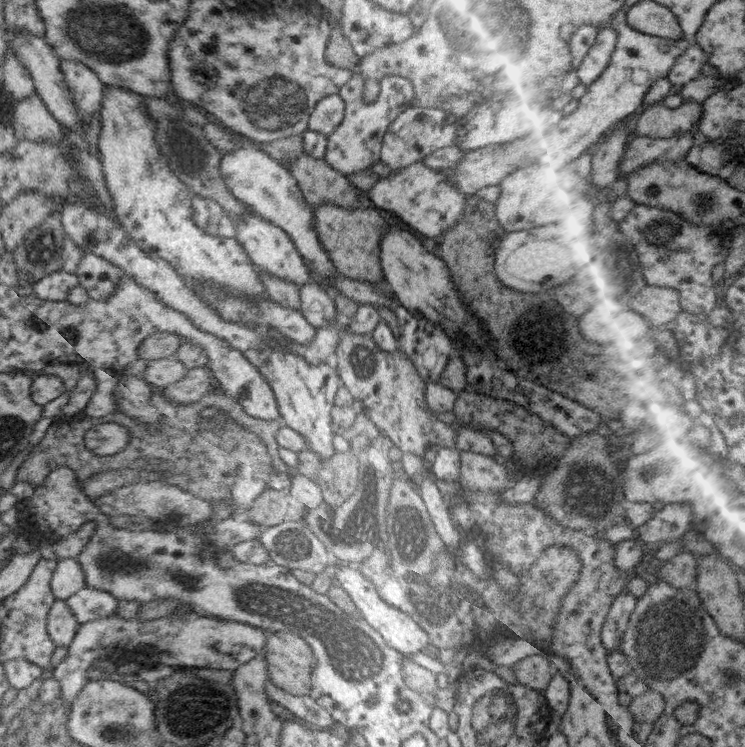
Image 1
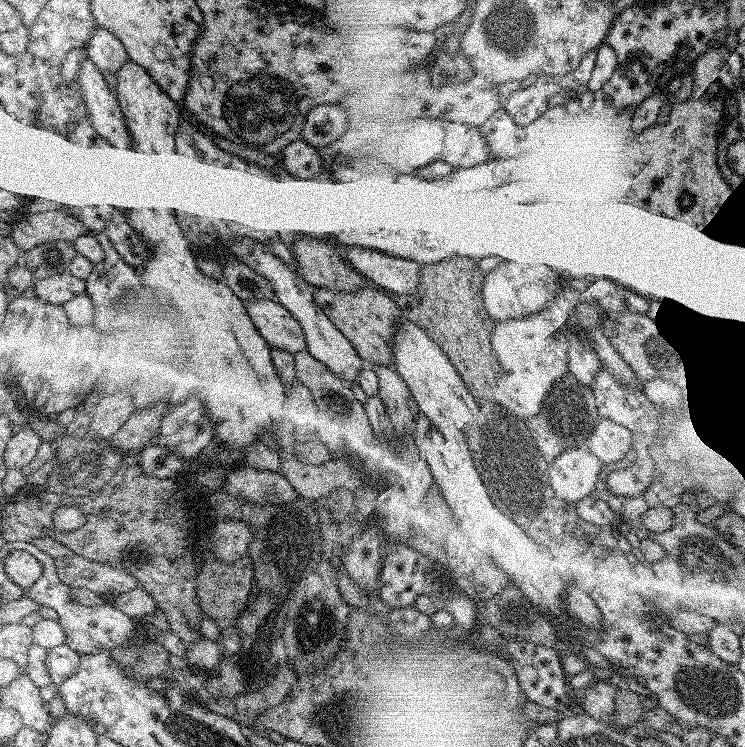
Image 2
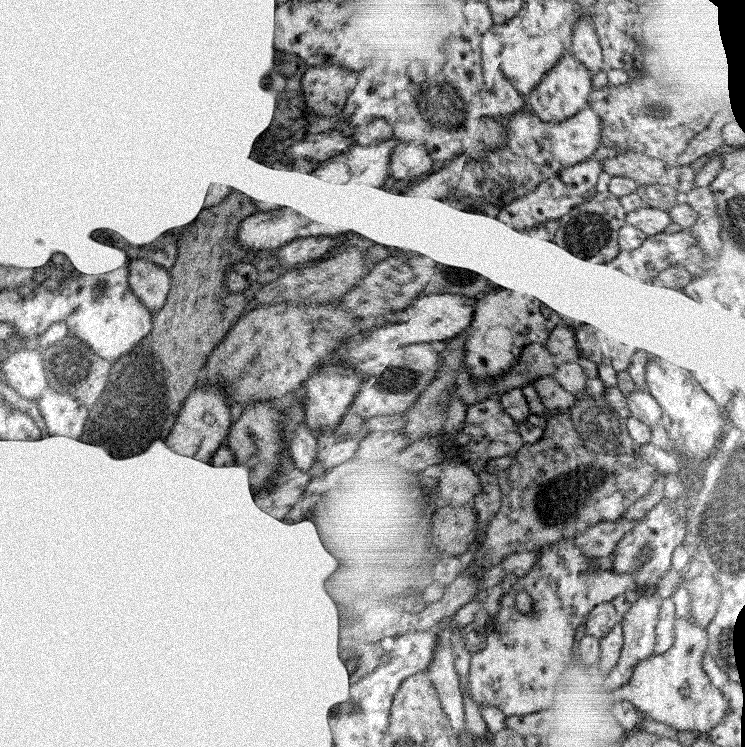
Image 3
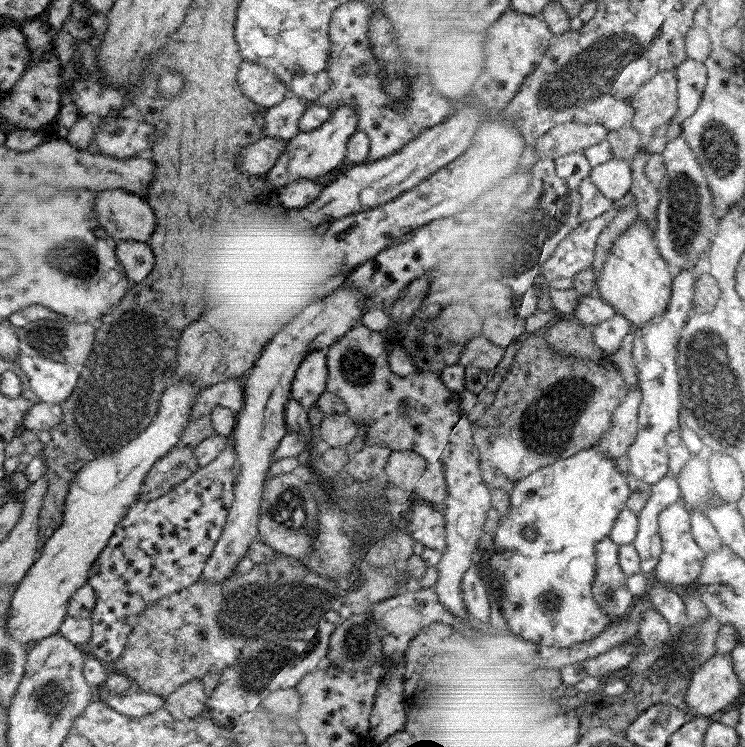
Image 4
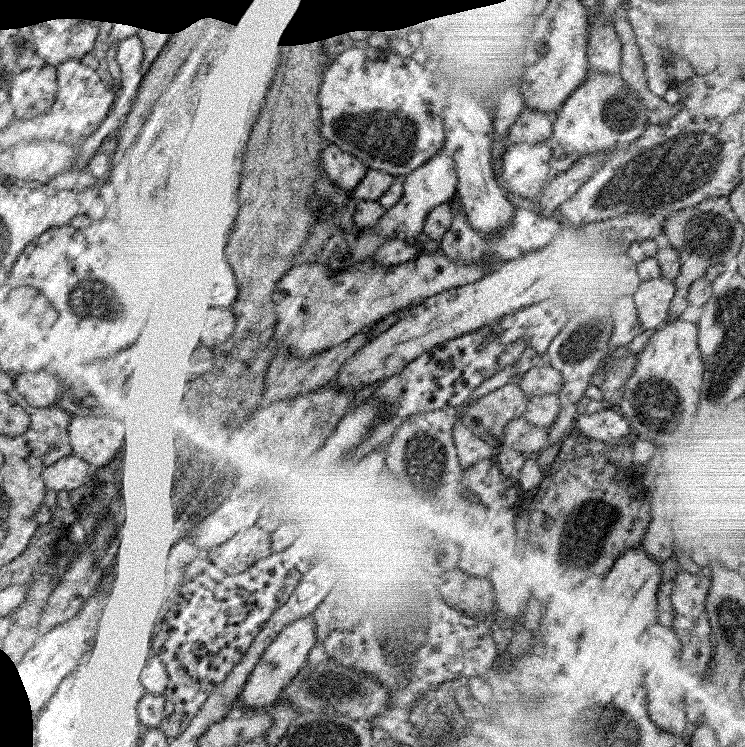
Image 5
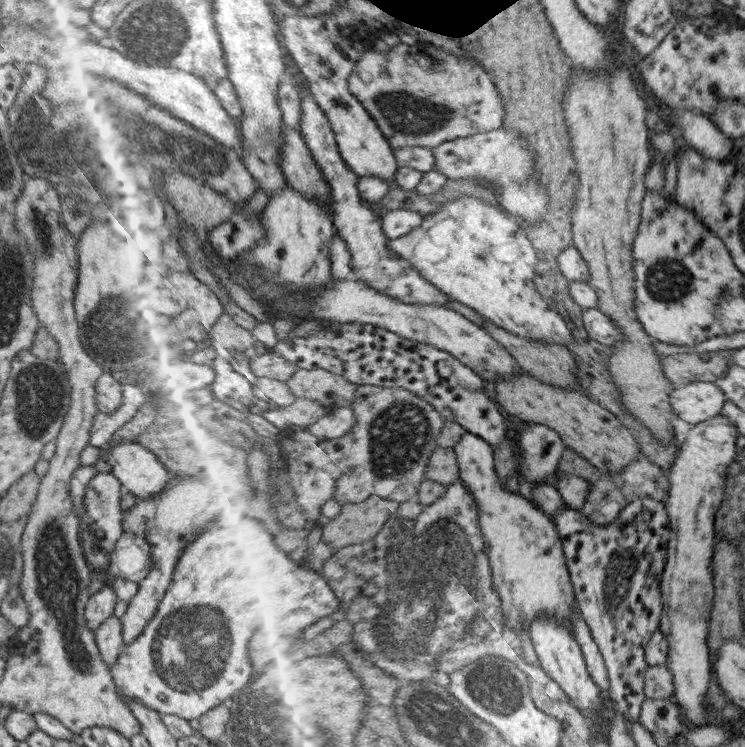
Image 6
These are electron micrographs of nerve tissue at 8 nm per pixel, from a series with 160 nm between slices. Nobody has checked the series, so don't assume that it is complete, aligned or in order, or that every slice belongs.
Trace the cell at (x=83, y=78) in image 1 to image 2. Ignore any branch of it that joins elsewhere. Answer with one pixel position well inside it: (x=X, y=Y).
(x=107, y=53)

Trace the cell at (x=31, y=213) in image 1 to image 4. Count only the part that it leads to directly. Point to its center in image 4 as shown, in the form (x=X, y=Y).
(x=566, y=139)

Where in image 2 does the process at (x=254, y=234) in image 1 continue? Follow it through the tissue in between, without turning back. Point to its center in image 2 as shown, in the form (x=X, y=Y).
(x=284, y=334)

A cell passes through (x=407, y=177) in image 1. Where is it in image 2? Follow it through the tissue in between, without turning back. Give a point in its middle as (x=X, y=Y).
(x=402, y=278)

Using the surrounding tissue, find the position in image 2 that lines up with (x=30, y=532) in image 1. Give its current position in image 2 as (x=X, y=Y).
(x=2, y=598)

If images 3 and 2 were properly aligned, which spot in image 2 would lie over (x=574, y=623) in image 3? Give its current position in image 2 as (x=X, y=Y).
(x=79, y=641)

